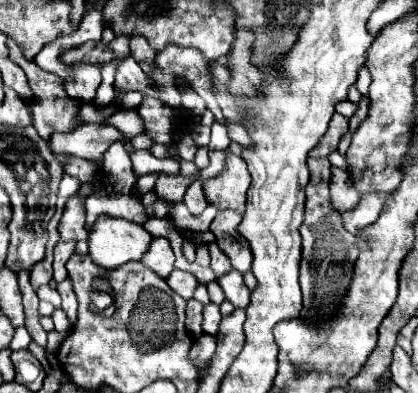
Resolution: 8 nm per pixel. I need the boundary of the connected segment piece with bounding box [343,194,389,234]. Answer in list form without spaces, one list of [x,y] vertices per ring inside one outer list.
[[[365,194],[359,206],[355,206],[349,212],[343,212],[345,228],[355,234],[359,228],[373,224],[373,220],[377,220],[377,216],[383,212],[385,200],[389,200],[389,194]]]

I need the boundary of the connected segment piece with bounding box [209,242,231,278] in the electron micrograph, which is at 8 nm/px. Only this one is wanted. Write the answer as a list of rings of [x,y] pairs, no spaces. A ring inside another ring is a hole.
[[[217,242],[209,244],[209,252],[211,252],[211,268],[215,270],[217,278],[221,278],[223,274],[227,274],[231,270],[229,258],[221,252],[221,248],[217,248]]]

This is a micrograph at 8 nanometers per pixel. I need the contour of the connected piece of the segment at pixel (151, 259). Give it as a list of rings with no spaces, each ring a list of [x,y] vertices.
[[[155,236],[155,238],[151,240],[149,250],[147,250],[145,256],[141,258],[141,262],[143,262],[149,270],[157,272],[161,278],[167,278],[167,276],[171,274],[171,270],[173,270],[173,262],[175,262],[175,254],[173,254],[173,250],[171,250],[169,240]]]

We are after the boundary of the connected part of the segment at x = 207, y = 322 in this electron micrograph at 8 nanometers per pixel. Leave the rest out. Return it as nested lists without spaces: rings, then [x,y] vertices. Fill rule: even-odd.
[[[209,302],[203,306],[203,332],[205,334],[211,334],[215,336],[217,334],[217,328],[219,328],[219,320],[221,320],[221,312],[219,312],[219,306]]]

